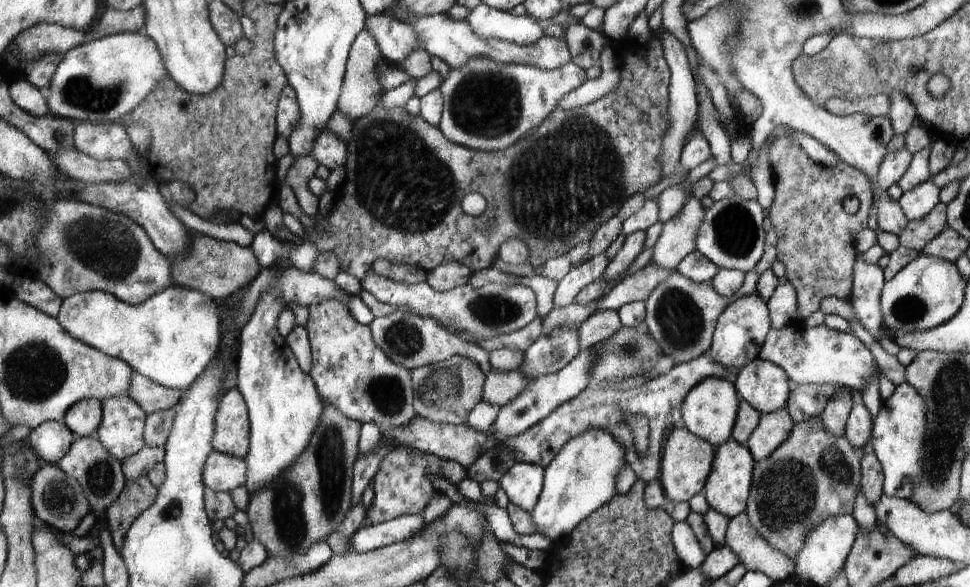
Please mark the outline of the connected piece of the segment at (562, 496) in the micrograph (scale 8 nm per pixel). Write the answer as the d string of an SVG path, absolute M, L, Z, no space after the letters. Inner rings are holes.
M592 428L568 440L562 451L544 468L543 488L530 518L538 533L551 541L571 535L592 512L618 496L616 478L627 464L627 448L612 432Z

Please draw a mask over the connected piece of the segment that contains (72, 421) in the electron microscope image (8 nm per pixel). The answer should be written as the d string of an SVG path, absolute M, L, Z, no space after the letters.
M95 399L80 400L64 418L65 427L75 438L94 434L102 422L102 401Z

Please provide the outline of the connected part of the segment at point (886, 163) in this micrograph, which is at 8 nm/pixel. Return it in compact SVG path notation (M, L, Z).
M900 148L885 155L880 162L876 180L878 180L878 188L886 193L893 185L897 185L898 180L908 170L913 159L912 150L908 148Z

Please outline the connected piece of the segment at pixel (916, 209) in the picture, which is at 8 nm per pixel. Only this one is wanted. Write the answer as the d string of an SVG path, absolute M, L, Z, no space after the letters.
M929 180L918 184L916 188L909 192L903 192L898 200L907 221L916 221L924 218L930 210L940 203L940 190Z

